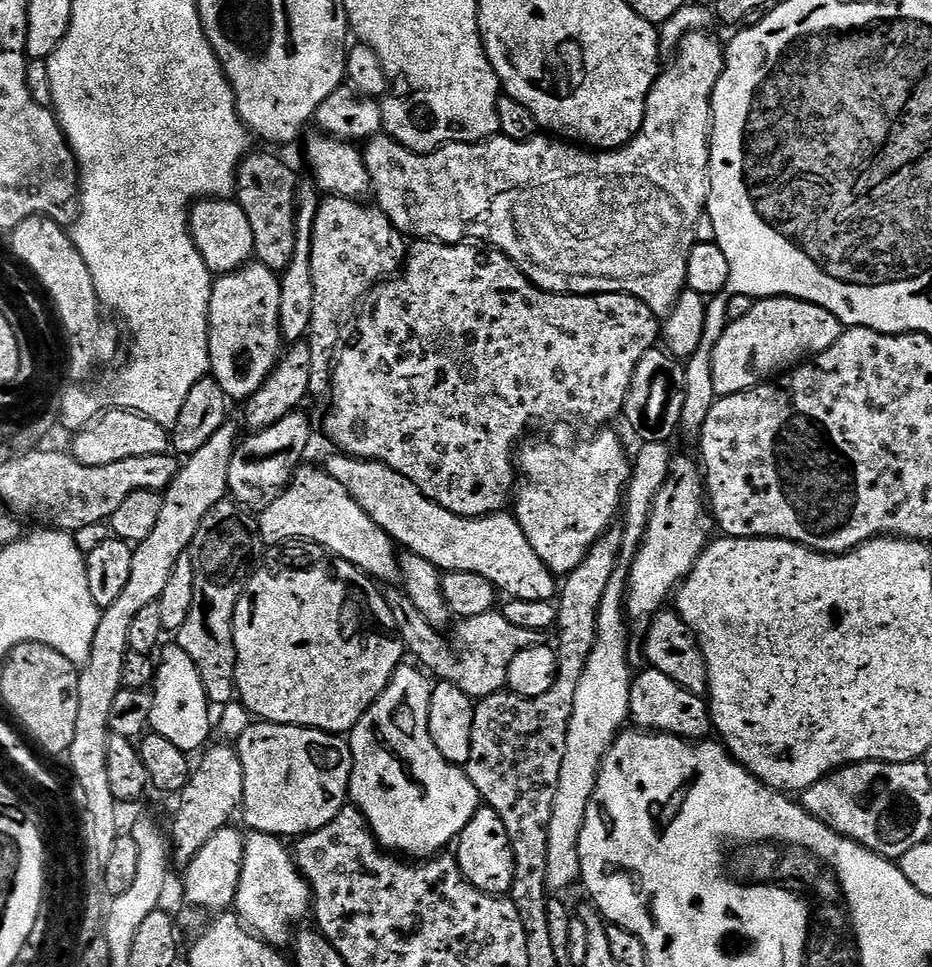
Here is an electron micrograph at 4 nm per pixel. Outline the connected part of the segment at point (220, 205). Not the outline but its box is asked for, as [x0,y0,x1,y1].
[188,199,255,276]

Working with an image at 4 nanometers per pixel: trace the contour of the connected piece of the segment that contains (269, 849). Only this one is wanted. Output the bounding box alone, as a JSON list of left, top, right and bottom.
[234,831,312,950]

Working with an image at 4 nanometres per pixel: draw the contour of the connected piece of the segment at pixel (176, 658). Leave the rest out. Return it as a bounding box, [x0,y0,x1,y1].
[150,643,214,754]

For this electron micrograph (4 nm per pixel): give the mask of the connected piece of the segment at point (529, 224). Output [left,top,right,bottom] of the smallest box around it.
[362,30,725,313]

